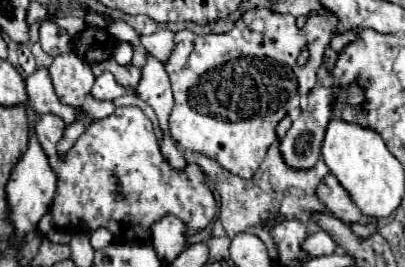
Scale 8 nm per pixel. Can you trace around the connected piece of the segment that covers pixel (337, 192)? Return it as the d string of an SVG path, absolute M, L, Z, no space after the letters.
M326 175L324 181L318 185L316 193L332 215L340 217L344 223L364 223L364 225L374 223L374 219L368 219L368 215L362 215L356 203L352 203L350 195L344 191L344 187L338 183L334 175Z

